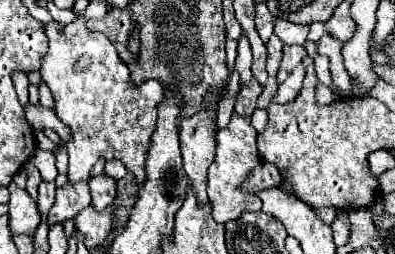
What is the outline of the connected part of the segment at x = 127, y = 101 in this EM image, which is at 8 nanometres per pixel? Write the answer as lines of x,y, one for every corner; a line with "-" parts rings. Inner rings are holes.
77,18
75,22
63,26
59,22
49,22
47,26
49,50
45,60
41,60
41,78
47,82
53,100
55,100
55,114
57,118
71,128
71,140
65,142
65,150
69,156
69,182
79,182
89,178
89,170
100,158
107,161
118,159
125,164
125,168
135,174
137,182
145,182
145,144
149,144
149,136
153,134
157,122
157,104
161,102
163,86
157,80
147,80
139,86
131,86
129,70
117,56
115,46
101,36
101,32
89,32
85,28
85,20

